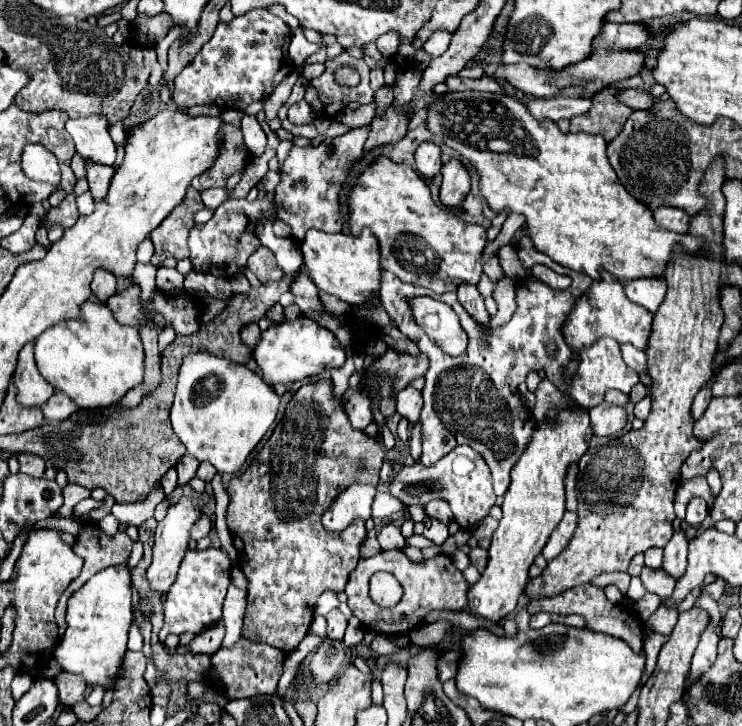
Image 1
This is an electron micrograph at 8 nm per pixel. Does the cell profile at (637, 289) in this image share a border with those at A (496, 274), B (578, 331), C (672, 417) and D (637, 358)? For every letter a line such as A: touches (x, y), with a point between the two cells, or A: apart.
A: apart
B: touches (632, 301)
C: touches (664, 295)
D: apart

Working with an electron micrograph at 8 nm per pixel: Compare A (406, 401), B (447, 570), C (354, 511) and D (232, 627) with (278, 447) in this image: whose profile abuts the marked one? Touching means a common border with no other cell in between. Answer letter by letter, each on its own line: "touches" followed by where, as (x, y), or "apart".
A: apart
B: touches (350, 573)
C: touches (335, 500)
D: touches (244, 612)

